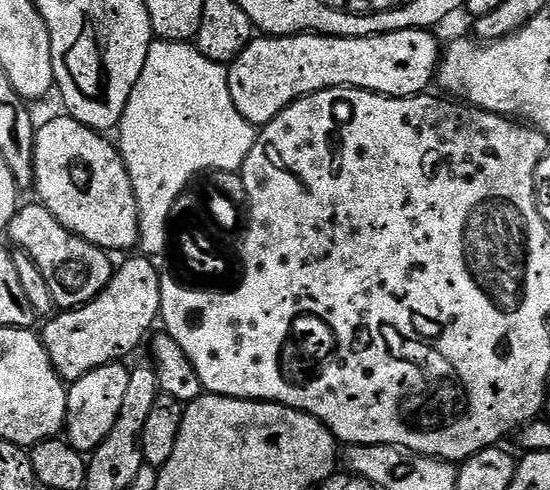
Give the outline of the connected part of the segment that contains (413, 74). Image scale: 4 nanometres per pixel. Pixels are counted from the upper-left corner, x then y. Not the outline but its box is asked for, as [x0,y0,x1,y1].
[227,29,441,127]

